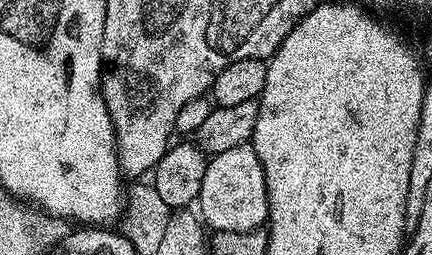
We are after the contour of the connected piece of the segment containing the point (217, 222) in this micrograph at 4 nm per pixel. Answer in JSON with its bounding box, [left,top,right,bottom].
[197,142,269,233]

